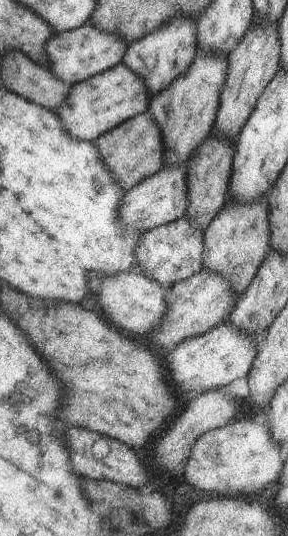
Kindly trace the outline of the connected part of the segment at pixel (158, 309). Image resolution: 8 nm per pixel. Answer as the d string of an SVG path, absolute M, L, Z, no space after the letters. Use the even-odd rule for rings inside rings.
M136 269L114 276L102 276L99 286L95 302L100 305L107 320L118 328L127 330L131 336L150 334L160 318L166 314L166 286L146 278Z

